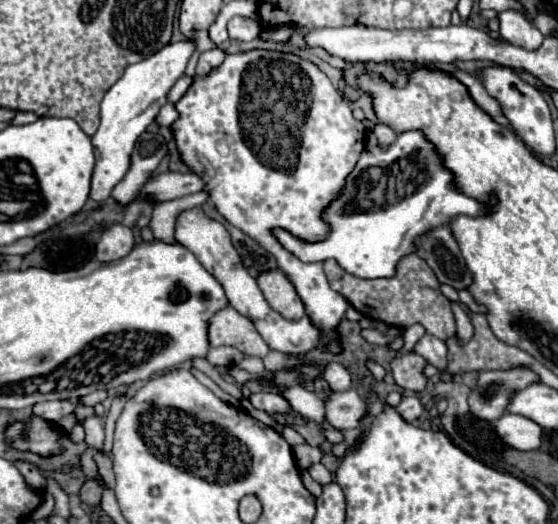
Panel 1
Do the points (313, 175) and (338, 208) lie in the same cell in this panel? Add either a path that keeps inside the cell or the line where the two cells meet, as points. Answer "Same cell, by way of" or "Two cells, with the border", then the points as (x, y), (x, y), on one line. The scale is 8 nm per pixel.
Two cells, with the border (316, 241), (325, 239), (330, 231), (329, 225), (321, 217), (323, 209), (341, 194), (345, 186), (345, 179), (355, 168), (355, 165)

